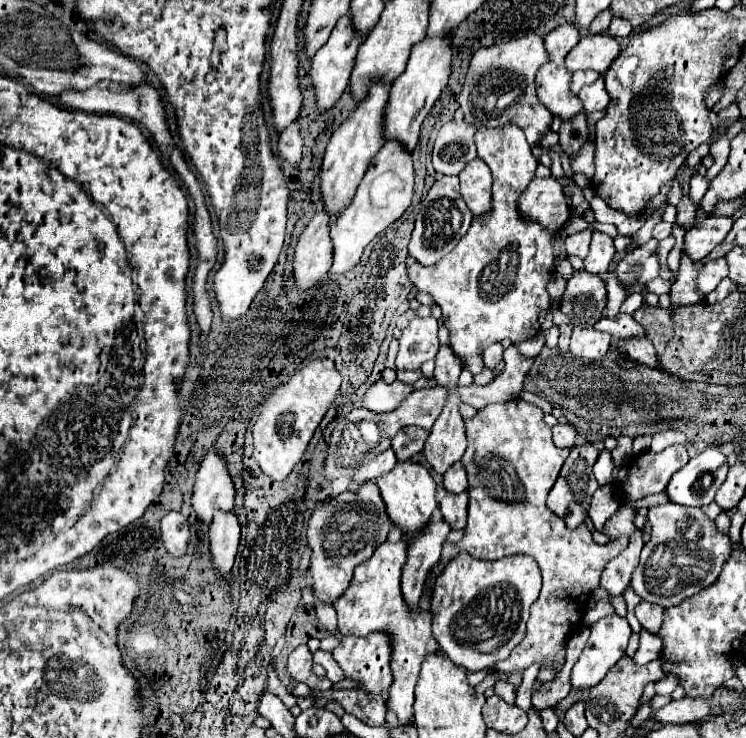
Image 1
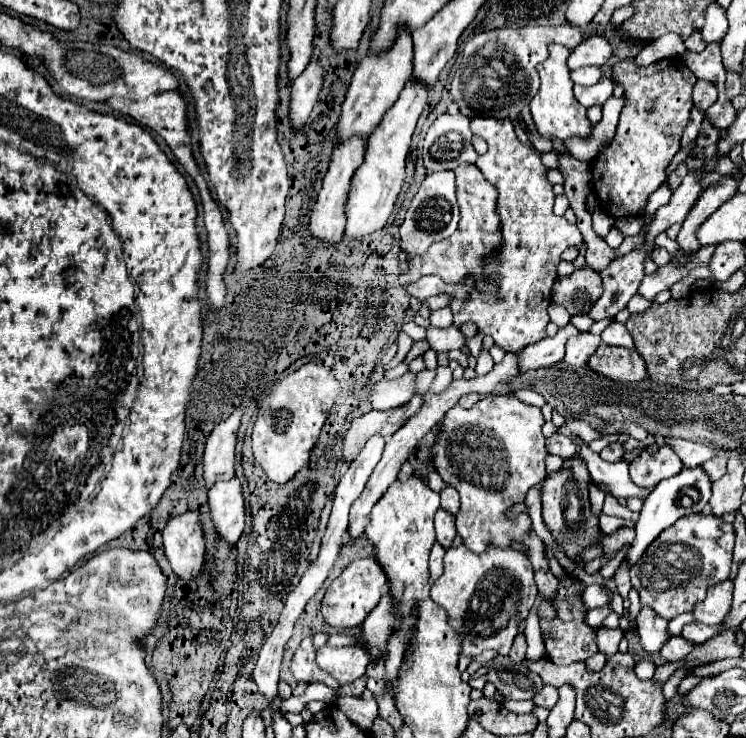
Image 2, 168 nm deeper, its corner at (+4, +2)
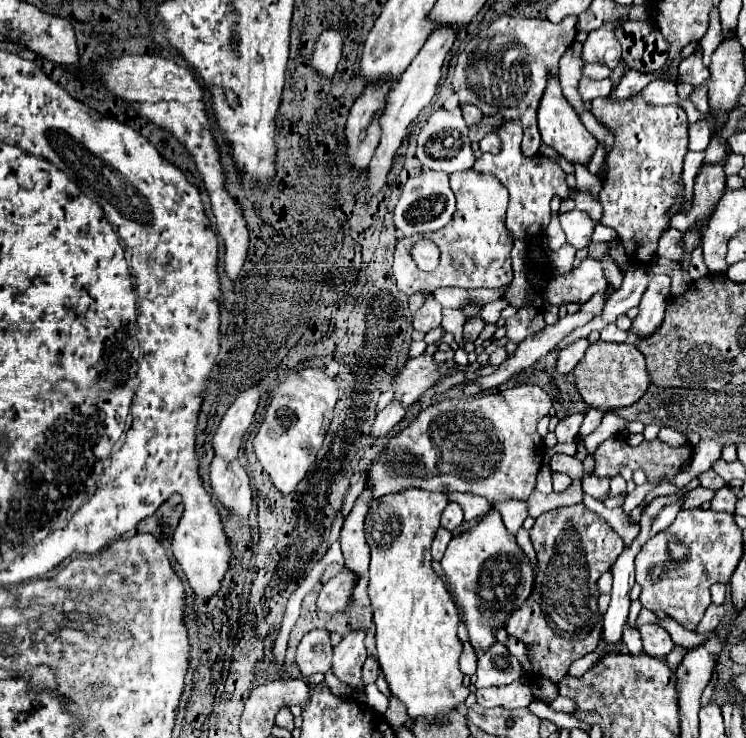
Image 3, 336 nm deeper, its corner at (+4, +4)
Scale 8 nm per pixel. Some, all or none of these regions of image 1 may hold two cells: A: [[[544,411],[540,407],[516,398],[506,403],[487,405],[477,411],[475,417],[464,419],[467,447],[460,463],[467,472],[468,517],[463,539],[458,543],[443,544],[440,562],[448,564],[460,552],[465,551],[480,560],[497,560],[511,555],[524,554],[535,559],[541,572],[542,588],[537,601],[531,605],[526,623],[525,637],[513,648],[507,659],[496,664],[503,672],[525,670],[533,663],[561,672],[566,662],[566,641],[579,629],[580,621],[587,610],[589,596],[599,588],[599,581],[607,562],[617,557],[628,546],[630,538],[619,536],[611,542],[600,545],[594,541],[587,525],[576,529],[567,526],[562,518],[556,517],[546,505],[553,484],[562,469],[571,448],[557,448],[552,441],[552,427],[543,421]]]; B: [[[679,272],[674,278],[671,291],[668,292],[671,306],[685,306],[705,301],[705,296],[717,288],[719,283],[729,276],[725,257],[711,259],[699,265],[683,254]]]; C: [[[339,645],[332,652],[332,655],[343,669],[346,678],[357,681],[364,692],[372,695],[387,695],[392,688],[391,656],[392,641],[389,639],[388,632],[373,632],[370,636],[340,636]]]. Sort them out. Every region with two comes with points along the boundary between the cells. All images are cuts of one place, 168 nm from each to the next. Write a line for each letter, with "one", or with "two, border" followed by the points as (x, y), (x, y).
A: one
B: two, border (699, 265), (696, 288), (704, 297)
C: one

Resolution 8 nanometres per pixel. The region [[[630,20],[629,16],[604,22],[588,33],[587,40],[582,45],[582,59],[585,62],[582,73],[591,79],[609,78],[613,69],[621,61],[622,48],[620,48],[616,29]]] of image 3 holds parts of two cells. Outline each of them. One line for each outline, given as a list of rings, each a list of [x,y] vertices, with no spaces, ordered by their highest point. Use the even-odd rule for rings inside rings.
[[[629,16],[604,22],[588,33],[587,40],[582,45],[582,59],[585,63],[601,64],[616,69],[621,61],[622,48],[620,48],[616,29],[630,20]]]
[[[585,63],[582,69],[584,76],[597,80],[609,78],[611,72],[612,69],[609,69],[609,67],[606,67],[605,65],[592,63]]]

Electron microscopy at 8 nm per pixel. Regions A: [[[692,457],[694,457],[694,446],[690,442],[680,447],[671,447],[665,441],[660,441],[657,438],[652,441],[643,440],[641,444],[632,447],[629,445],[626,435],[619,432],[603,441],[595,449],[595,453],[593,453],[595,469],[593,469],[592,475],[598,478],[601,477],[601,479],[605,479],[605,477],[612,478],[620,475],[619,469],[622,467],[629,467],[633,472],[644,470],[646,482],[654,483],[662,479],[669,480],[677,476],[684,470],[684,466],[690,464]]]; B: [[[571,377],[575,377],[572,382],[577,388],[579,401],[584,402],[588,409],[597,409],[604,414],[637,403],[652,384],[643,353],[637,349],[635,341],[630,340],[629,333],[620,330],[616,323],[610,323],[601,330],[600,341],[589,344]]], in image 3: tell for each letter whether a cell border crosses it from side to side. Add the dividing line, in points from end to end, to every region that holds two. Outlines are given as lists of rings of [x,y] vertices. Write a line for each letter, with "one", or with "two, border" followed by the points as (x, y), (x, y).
A: one
B: two, border (630, 340), (622, 342), (600, 341)

